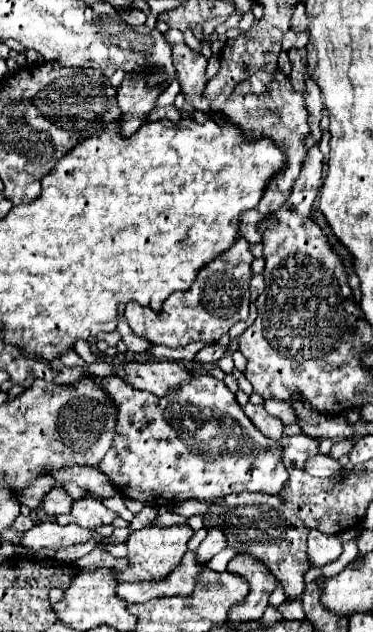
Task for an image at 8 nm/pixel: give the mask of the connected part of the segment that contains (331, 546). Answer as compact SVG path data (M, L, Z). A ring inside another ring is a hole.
M313 529L309 533L309 561L317 567L323 567L325 563L335 561L343 551L343 541L339 535L325 535Z

